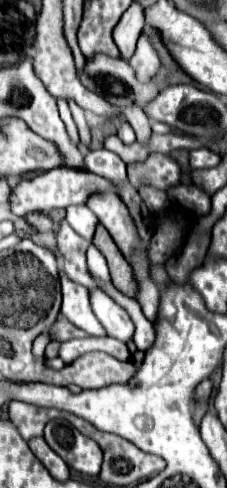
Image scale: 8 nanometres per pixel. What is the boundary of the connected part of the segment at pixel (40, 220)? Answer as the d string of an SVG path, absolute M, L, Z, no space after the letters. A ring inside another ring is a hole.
M28 214L26 220L40 232L40 234L46 234L46 232L54 232L54 222L46 216L46 214Z

